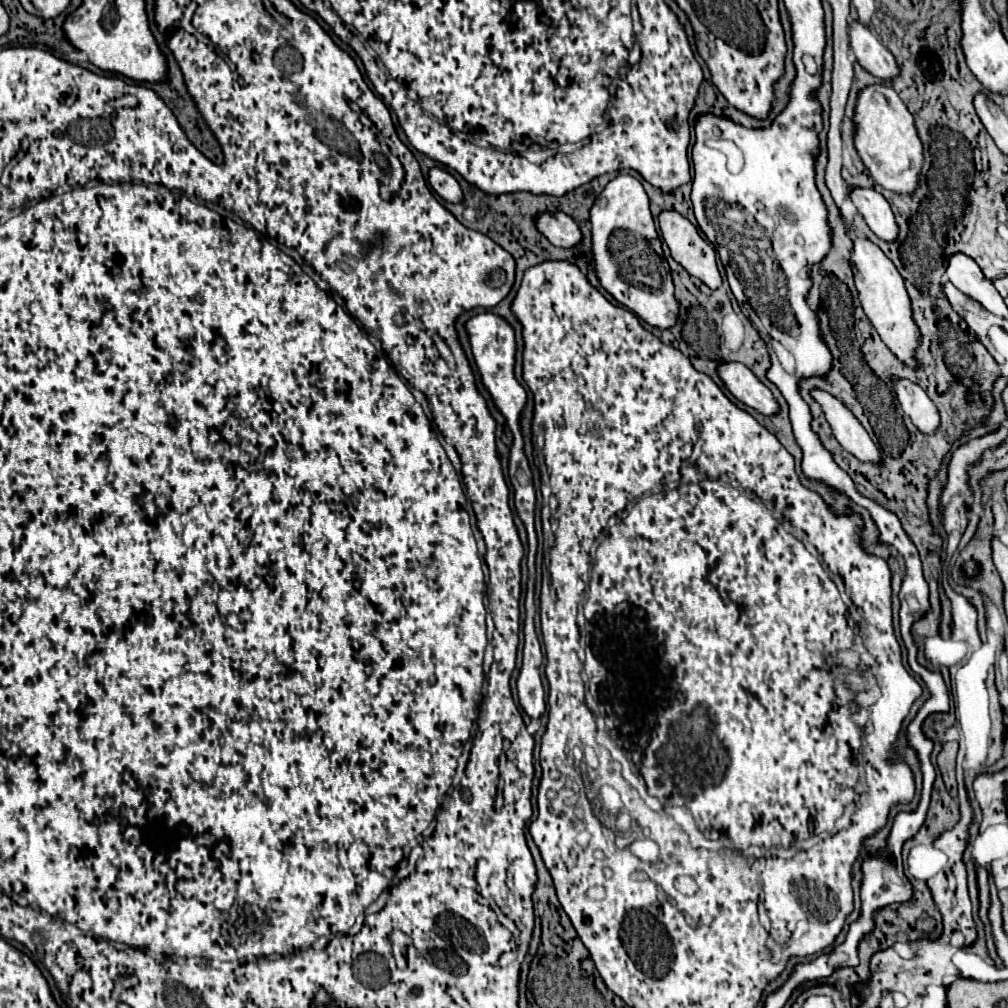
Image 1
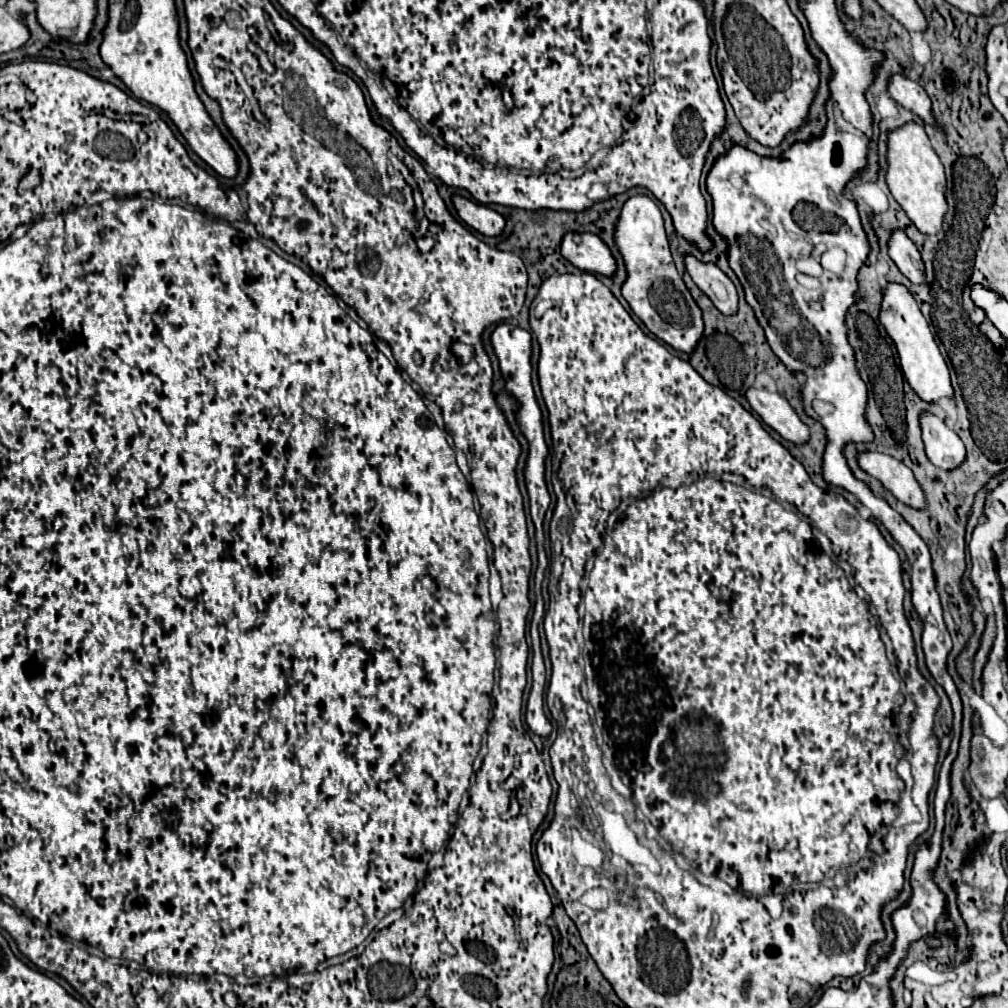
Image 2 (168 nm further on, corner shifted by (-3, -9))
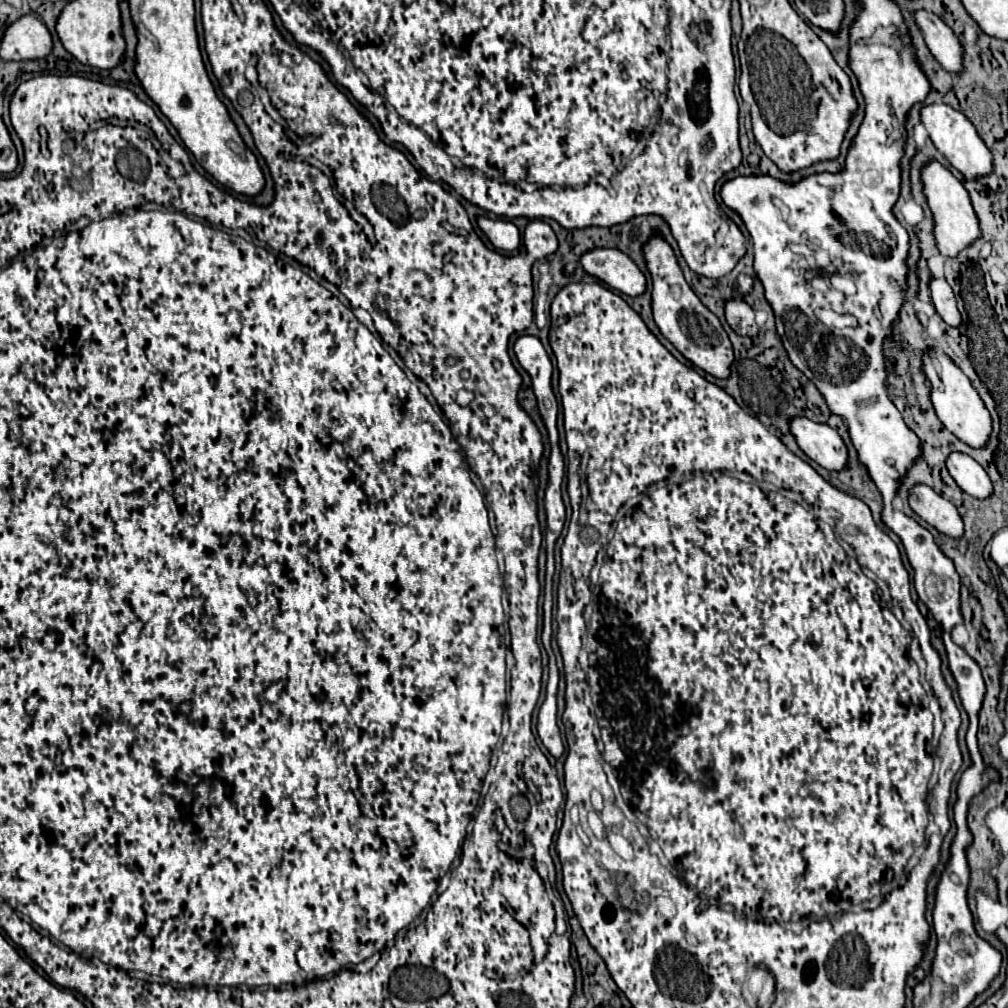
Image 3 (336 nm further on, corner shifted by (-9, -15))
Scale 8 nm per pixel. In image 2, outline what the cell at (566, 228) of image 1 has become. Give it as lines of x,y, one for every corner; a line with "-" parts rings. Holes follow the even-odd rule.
566,233
562,237
560,253
574,267
588,273
600,273
610,277
616,269
610,249
594,233

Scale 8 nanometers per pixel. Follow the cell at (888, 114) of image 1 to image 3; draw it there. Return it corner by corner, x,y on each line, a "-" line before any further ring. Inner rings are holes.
930,161
928,167
922,171
924,193
928,197
928,205
934,213
934,237
938,249
944,257
956,257
960,251
970,247
980,237
980,219
972,207
970,195
964,185
938,161

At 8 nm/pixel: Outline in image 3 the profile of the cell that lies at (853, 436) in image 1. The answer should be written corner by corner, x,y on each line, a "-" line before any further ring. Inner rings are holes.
916,485
910,493
910,507
940,533
958,539
964,535
964,521
956,505
938,493
930,491
926,485

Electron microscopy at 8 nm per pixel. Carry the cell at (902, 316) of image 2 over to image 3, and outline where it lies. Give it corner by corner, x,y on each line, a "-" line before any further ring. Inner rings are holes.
928,351
924,355
924,373
932,383
932,405
942,425
962,443
974,449
984,449
992,435
992,417
978,391
970,385
972,381
954,365
948,355
936,355
936,351

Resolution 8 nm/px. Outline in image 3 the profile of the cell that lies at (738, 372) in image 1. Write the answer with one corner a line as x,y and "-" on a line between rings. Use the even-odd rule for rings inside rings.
798,417
792,419
792,433
800,449
824,469
844,471
848,467
848,449
836,429

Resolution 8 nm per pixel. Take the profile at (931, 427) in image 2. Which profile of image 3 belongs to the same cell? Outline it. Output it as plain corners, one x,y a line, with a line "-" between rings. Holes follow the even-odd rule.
952,453
946,461
946,467
954,481
960,485
962,491
966,491
974,499
988,499
992,497
992,481
988,473
968,455
964,453

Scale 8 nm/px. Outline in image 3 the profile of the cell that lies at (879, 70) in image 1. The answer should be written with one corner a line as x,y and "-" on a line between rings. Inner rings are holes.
934,103
922,109
922,125
928,129
932,143
936,145
936,149
946,157
946,161
956,167
966,179
978,181
982,177
988,177
994,171
992,165
992,153
986,147
986,143
982,141
982,137
978,135
976,127
972,125
972,121
962,113
952,109
950,105
944,103

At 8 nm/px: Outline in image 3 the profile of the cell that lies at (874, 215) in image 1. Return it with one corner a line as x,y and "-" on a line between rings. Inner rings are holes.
934,277
930,283
930,295
934,301
934,307
938,311
938,315
952,327
960,327
962,325
962,313
958,309
956,303
956,295
952,291
952,287
944,281

